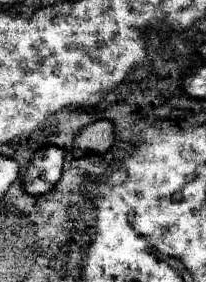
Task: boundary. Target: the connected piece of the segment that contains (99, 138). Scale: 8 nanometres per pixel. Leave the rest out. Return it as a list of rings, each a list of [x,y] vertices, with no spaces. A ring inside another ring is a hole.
[[[95,121],[81,129],[81,133],[75,137],[73,147],[81,153],[105,153],[115,141],[115,125],[111,121]]]

